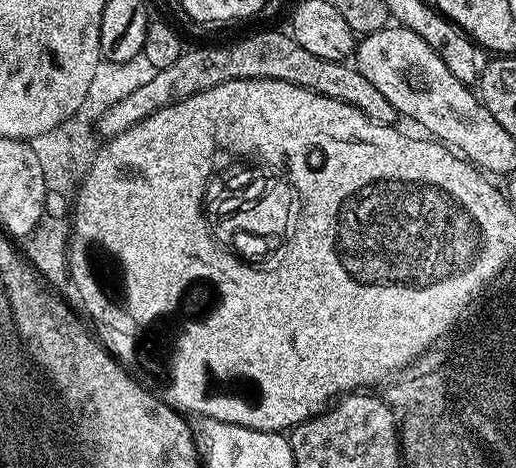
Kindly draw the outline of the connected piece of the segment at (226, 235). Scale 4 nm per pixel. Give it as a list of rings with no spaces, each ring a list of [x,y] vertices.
[[[282,177],[279,178],[255,178],[220,204],[217,238],[224,247],[244,259],[255,260],[255,257],[265,257],[279,241],[282,243],[288,237],[293,222],[293,190]]]

